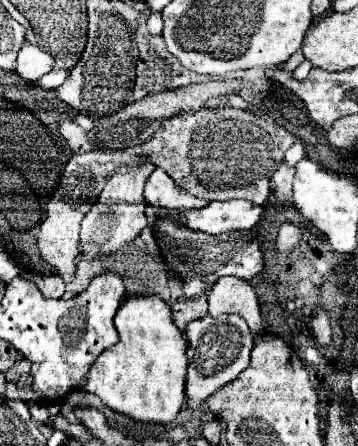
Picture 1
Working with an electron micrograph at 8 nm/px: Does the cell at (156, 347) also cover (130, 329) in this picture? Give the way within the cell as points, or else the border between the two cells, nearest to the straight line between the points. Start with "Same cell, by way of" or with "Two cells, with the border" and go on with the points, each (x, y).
Same cell, by way of (141, 341)

